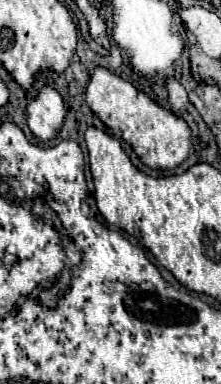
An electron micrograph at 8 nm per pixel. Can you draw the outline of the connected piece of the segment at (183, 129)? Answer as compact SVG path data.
M97 66L87 84L85 100L107 128L121 132L121 138L133 146L145 166L171 170L183 160L187 160L191 142L191 128L187 126L187 122L175 116L171 110L161 108L155 100L151 100L145 92L137 90L131 82L119 78L107 68Z

